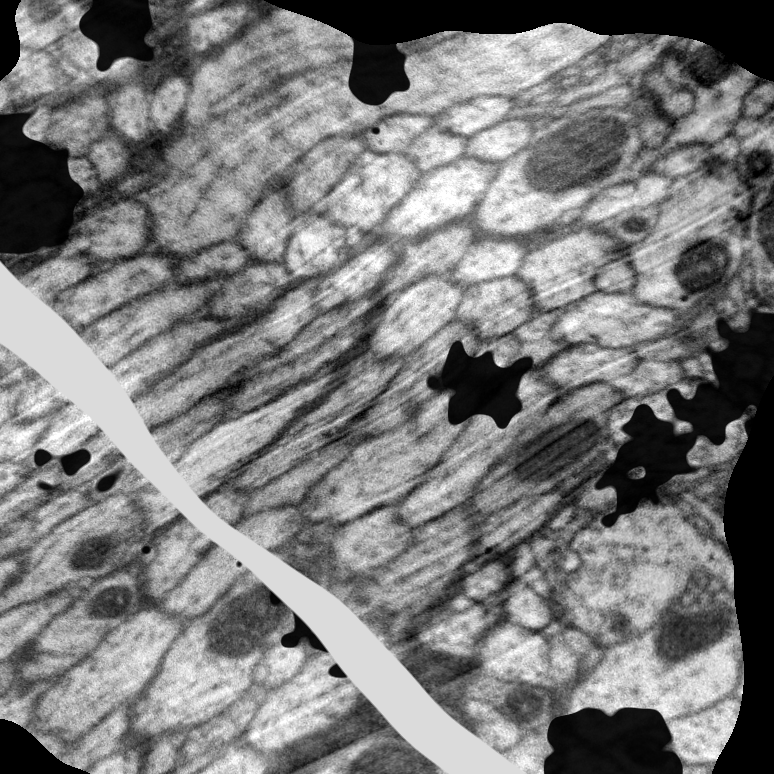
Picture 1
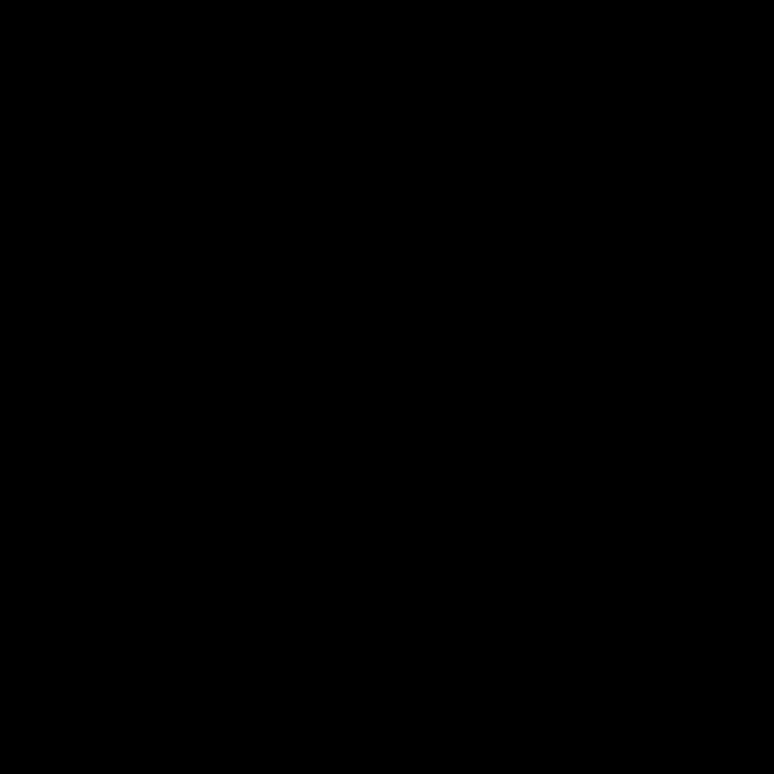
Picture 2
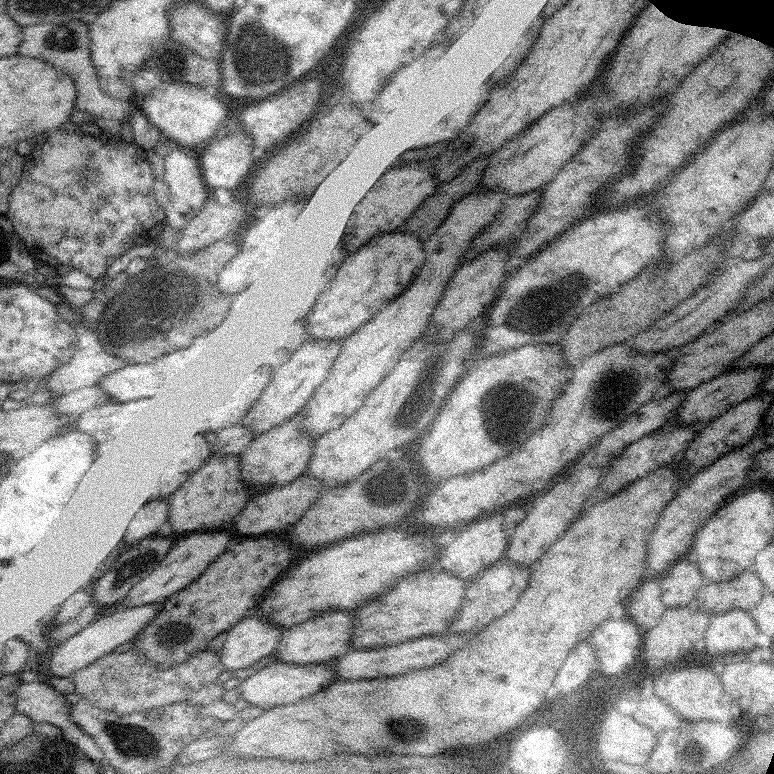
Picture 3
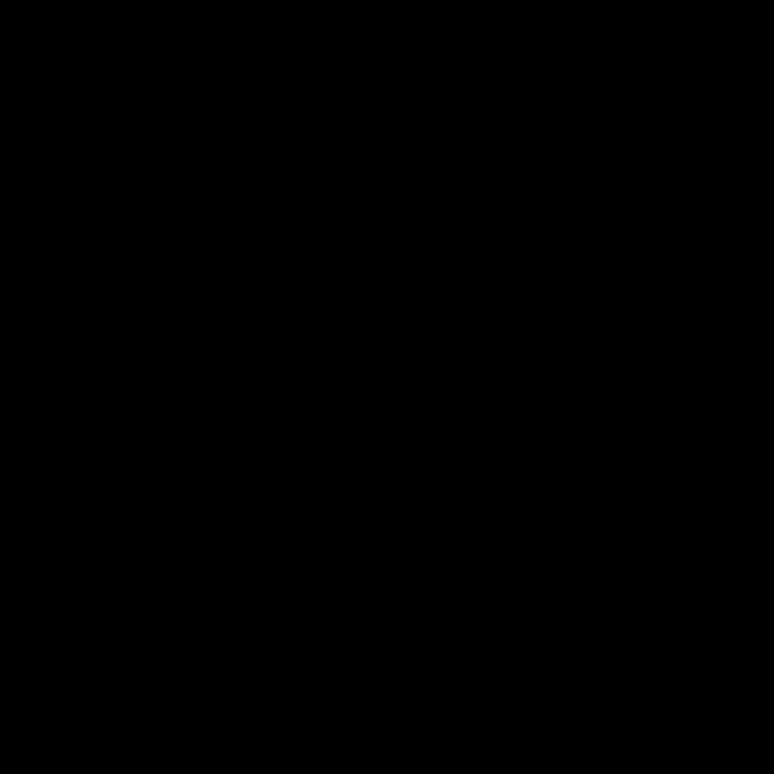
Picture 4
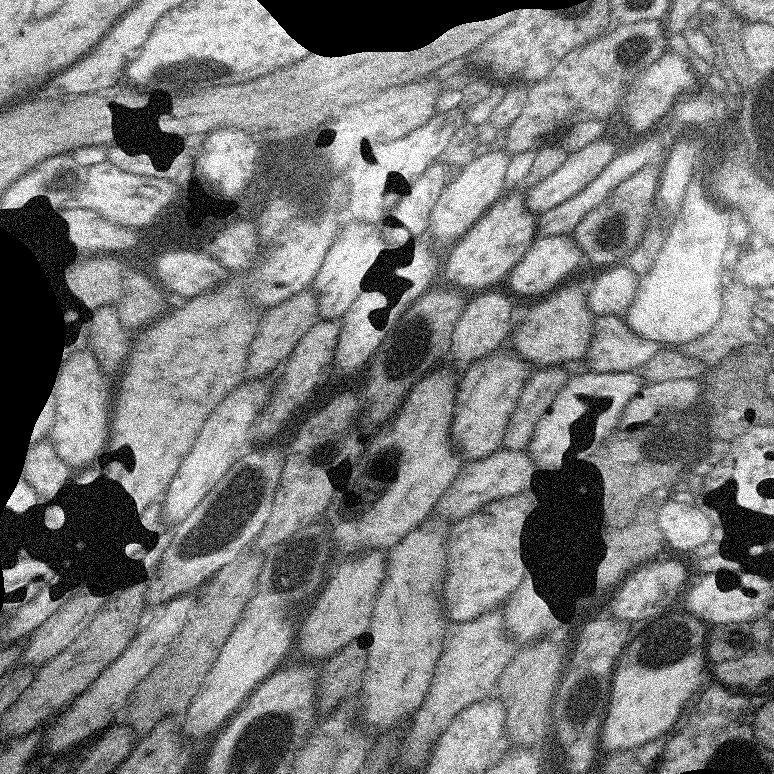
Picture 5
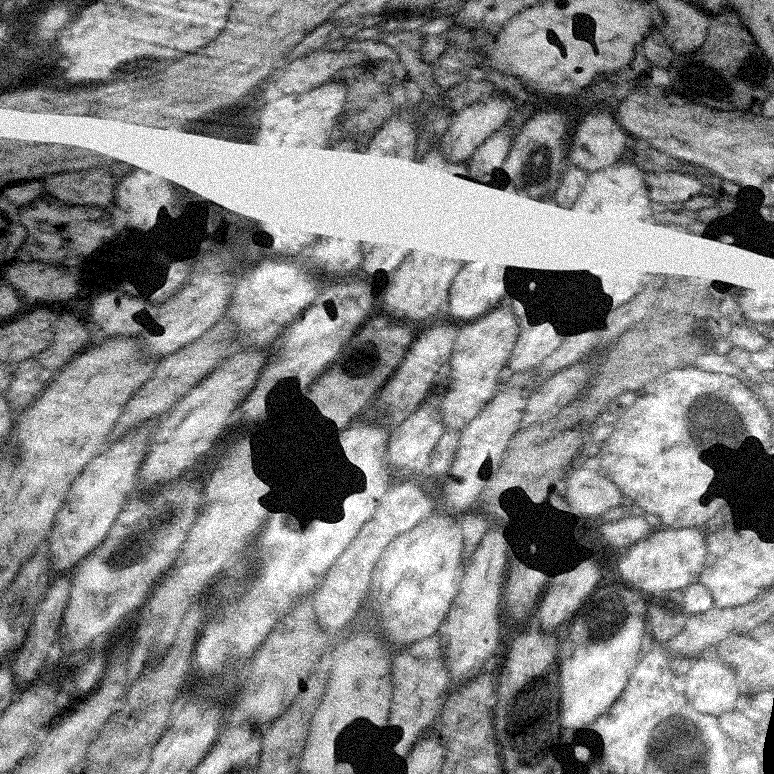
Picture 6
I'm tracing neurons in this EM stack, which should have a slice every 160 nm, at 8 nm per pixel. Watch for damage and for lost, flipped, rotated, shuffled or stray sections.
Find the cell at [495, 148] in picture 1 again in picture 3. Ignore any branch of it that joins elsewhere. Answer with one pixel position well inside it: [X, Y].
[252, 638]

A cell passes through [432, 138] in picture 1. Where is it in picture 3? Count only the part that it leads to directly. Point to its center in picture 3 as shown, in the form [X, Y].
[320, 639]

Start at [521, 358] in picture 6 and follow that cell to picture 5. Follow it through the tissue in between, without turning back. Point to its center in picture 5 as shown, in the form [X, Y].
[621, 348]

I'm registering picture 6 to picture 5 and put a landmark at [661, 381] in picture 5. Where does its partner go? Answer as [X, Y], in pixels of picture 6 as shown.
[586, 343]

